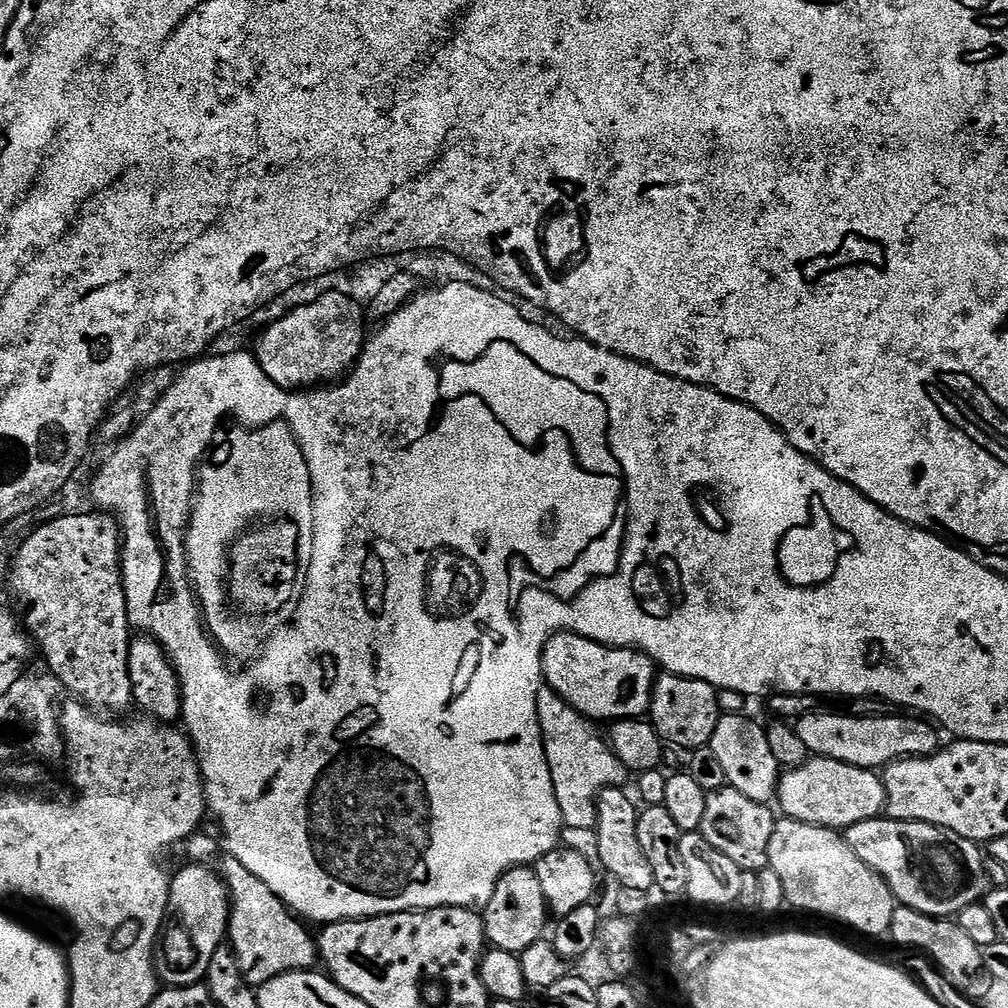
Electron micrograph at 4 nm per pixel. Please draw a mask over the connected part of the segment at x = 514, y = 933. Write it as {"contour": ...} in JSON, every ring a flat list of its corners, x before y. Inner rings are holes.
{"contour":[[517,866,505,872,504,877,494,886,494,894,482,915,484,934,492,948,519,954,526,950,526,946,534,946,534,942,545,935,550,924,548,903,542,894,542,886,538,883,535,867]]}

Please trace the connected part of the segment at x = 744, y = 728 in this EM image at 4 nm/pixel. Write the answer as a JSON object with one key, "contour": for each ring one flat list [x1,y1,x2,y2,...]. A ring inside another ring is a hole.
{"contour":[[721,715,718,726,712,735,710,747,726,770,727,787,754,798,754,802,768,804,775,797,776,786,780,783,782,769,770,750,770,742,765,725,755,724,751,715]]}

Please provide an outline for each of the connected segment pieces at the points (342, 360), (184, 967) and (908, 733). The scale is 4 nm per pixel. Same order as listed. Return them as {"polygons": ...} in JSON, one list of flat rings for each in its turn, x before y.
{"polygons":[[[321,291,309,304,273,321,257,338,254,355,265,374,289,390,311,390,347,377,364,349,366,312,361,301,346,294]],[[188,862,184,869,180,873,173,875,171,877,170,883,168,885,168,910,167,915,170,917,165,919,164,927,158,937,158,943,156,945,156,951,154,953,154,963,156,966,156,975,158,977,159,983,161,985,167,986,169,988,185,988,191,984,201,983,208,975,208,967,210,966,210,958,214,958,214,954,222,947,225,943,226,937,228,935,228,913,230,911,230,897,228,894,228,887,224,885,224,881,220,878,219,871,207,868,207,863,204,862]],[[825,710,802,717,800,721,795,721,794,727,812,756,834,758,838,762,873,770,883,769,885,764,903,760,906,756,931,756,941,747,942,741,936,737,937,729,927,719,913,718,908,714,888,715,838,716,831,710]]]}

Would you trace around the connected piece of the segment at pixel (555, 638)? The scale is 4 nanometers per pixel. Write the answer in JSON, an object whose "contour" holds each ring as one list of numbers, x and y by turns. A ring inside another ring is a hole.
{"contour":[[555,632,546,642,542,654,543,683,553,688,575,712,581,712,593,722,640,718,652,707,652,687,656,684,658,665,638,648,612,648,597,640,587,640,576,632]]}

